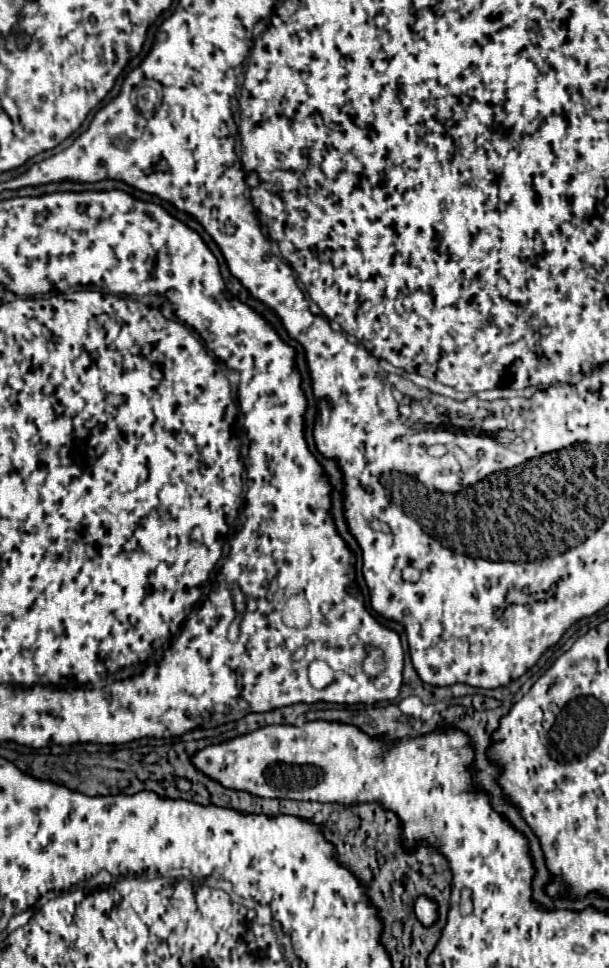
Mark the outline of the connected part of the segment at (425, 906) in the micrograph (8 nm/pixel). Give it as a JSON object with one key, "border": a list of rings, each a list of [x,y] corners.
{"border":[[[419,896],[415,902],[415,914],[417,914],[421,924],[429,926],[437,920],[437,904],[425,896]]]}

